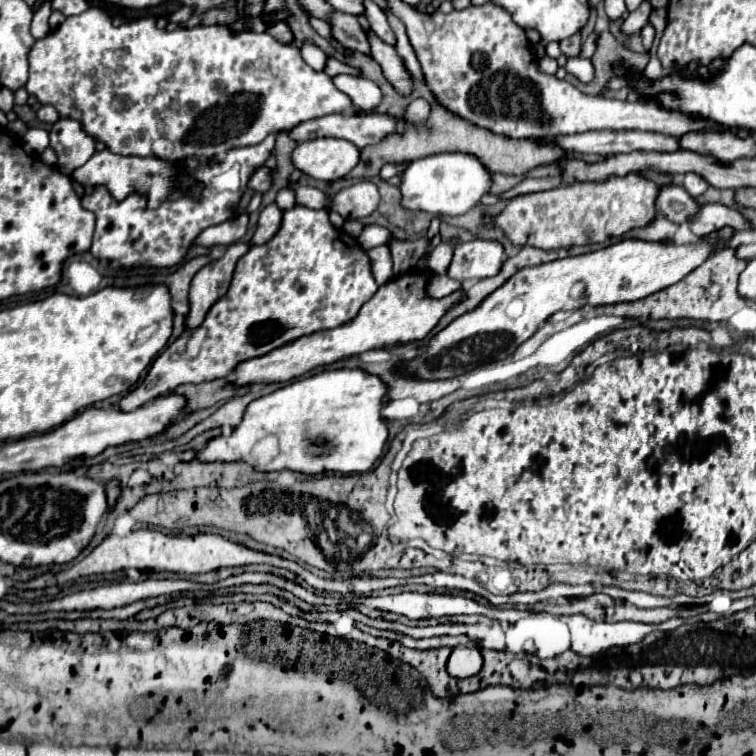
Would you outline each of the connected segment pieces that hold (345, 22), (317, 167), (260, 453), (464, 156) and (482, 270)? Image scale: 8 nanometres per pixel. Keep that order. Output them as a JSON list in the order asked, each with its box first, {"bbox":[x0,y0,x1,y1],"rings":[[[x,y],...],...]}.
[{"bbox":[331,13,371,55],"rings":[[[335,13],[331,27],[333,27],[333,35],[337,37],[337,41],[341,41],[343,45],[347,45],[363,55],[371,55],[367,33],[363,31],[363,27],[355,15]]]},{"bbox":[293,137,361,181],"rings":[[[321,137],[303,141],[293,151],[293,165],[305,175],[323,181],[335,181],[345,177],[359,163],[361,149],[351,141]]]},{"bbox":[195,369,387,475],"rings":[[[337,369],[323,371],[291,385],[285,385],[265,397],[249,403],[243,421],[231,435],[217,435],[195,451],[199,461],[245,461],[257,471],[301,471],[309,475],[335,471],[335,473],[365,473],[373,467],[387,441],[387,427],[381,417],[381,405],[385,403],[385,385],[379,377],[367,375],[361,369]]]},{"bbox":[403,153,491,215],"rings":[[[439,153],[409,163],[403,171],[403,207],[427,211],[433,215],[463,215],[481,205],[481,197],[491,191],[491,171],[469,153]]]},{"bbox":[447,239,505,283],"rings":[[[473,239],[469,243],[457,243],[453,247],[453,259],[447,273],[461,283],[471,283],[497,275],[503,261],[505,257],[501,243]]]}]

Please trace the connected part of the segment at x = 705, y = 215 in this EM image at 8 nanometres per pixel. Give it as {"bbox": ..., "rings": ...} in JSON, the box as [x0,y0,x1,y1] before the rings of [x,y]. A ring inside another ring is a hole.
{"bbox":[689,203,751,239],"rings":[[[707,203],[699,209],[697,217],[689,223],[691,231],[695,235],[699,235],[701,239],[707,239],[711,233],[723,229],[723,227],[731,227],[735,233],[737,231],[751,231],[751,221],[739,213],[737,209],[725,207],[721,203]]]}

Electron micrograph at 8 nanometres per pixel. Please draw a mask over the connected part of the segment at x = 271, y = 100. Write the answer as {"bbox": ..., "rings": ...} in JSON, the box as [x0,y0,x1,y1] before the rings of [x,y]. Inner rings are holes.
{"bbox":[25,7,355,159],"rings":[[[89,7],[87,11],[83,11],[81,15],[73,15],[67,17],[53,33],[49,33],[45,39],[39,39],[31,53],[29,53],[29,87],[25,85],[25,89],[29,89],[31,95],[35,95],[43,105],[53,105],[61,117],[69,117],[69,119],[77,119],[83,123],[83,129],[107,143],[107,147],[113,153],[119,155],[137,155],[137,157],[151,157],[151,145],[157,139],[169,139],[177,145],[177,159],[187,159],[187,157],[195,157],[195,159],[211,159],[211,157],[223,157],[227,151],[237,149],[237,147],[245,147],[245,145],[255,145],[259,141],[263,141],[269,133],[279,133],[283,129],[295,127],[303,121],[309,119],[317,119],[329,113],[355,113],[355,107],[351,103],[351,99],[341,93],[331,77],[327,73],[317,73],[313,71],[301,57],[299,49],[295,45],[283,45],[277,39],[273,39],[269,33],[237,33],[231,35],[229,29],[225,27],[207,27],[207,25],[199,25],[193,29],[173,29],[173,31],[163,31],[155,27],[153,19],[137,19],[133,23],[121,25],[121,27],[113,27],[111,25],[111,17],[101,11],[99,7]]]}

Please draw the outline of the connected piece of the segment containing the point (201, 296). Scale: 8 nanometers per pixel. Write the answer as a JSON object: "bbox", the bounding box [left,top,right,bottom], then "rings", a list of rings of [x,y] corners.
{"bbox":[185,243,251,329],"rings":[[[233,243],[219,261],[205,265],[193,277],[191,291],[189,291],[189,313],[185,317],[187,329],[199,327],[205,319],[205,313],[215,305],[215,301],[219,301],[227,293],[235,263],[249,249],[251,249],[249,243]]]}

